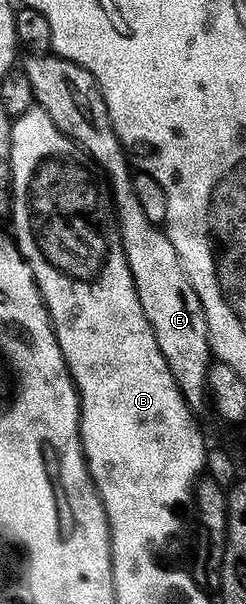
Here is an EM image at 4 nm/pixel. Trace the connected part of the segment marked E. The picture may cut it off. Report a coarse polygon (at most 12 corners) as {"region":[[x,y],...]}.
{"region":[[55,53],[36,106],[106,180],[126,265],[184,402],[210,403],[204,306],[134,193],[102,89]]}

